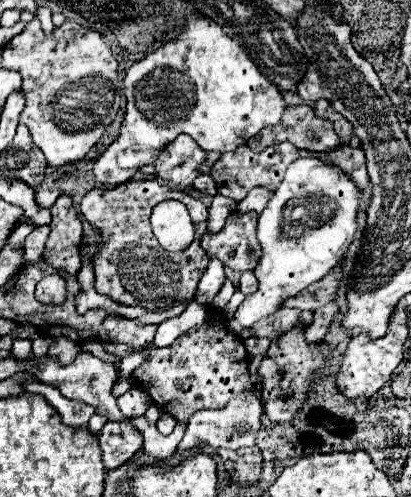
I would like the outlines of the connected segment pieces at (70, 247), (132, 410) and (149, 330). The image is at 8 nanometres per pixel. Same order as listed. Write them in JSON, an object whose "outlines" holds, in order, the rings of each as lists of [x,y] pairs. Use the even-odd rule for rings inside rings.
{"outlines":[[[[60,196],[52,208],[52,222],[50,222],[50,236],[44,248],[44,262],[76,276],[82,268],[82,260],[78,254],[78,244],[82,240],[82,222],[78,212],[72,206],[70,196]]],[[[140,386],[130,388],[126,394],[122,394],[122,396],[118,398],[118,408],[120,408],[122,414],[128,416],[128,418],[130,418],[130,416],[142,416],[142,414],[148,410],[150,404],[152,404],[150,396],[148,396],[146,392],[142,392]]],[[[110,316],[104,320],[104,328],[108,330],[108,338],[112,344],[128,344],[128,346],[146,346],[154,340],[156,324],[134,324],[132,320],[122,320],[120,316]]]]}

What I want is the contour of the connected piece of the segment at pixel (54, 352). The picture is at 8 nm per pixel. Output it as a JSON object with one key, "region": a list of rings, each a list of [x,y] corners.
{"region":[[[61,337],[53,339],[47,355],[54,356],[54,360],[58,360],[60,366],[66,366],[66,364],[70,364],[70,360],[74,360],[78,356],[79,352],[81,352],[80,343]]]}

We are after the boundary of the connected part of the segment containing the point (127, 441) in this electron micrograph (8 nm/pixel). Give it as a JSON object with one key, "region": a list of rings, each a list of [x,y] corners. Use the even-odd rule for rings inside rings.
{"region":[[[106,422],[98,432],[106,470],[130,460],[142,448],[142,436],[128,422]]]}

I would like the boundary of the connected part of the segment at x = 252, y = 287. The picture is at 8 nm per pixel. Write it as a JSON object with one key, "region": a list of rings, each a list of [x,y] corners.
{"region":[[[244,272],[244,274],[240,276],[238,290],[240,290],[244,296],[250,296],[250,294],[254,294],[254,292],[258,290],[258,280],[256,280],[256,276],[254,276],[252,272]]]}

